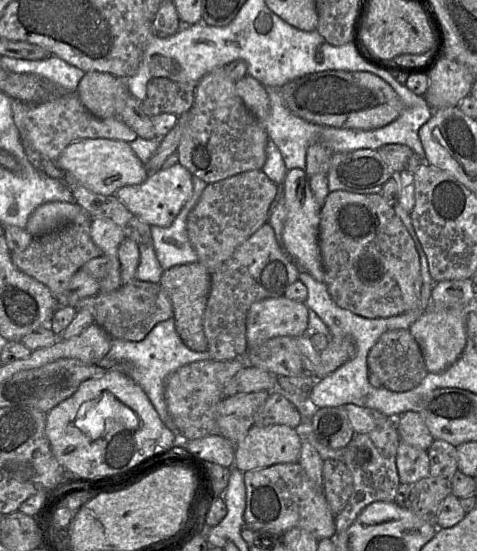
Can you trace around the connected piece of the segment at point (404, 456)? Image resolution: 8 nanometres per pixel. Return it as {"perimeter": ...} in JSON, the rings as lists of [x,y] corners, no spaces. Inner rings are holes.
{"perimeter":[[[403,441],[398,446],[396,466],[403,484],[415,483],[430,475],[428,452]]]}

